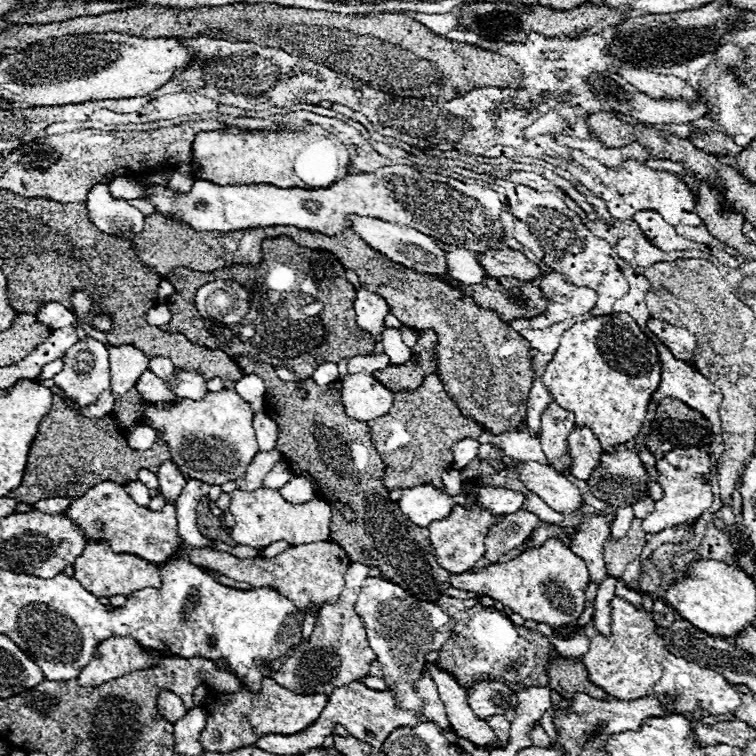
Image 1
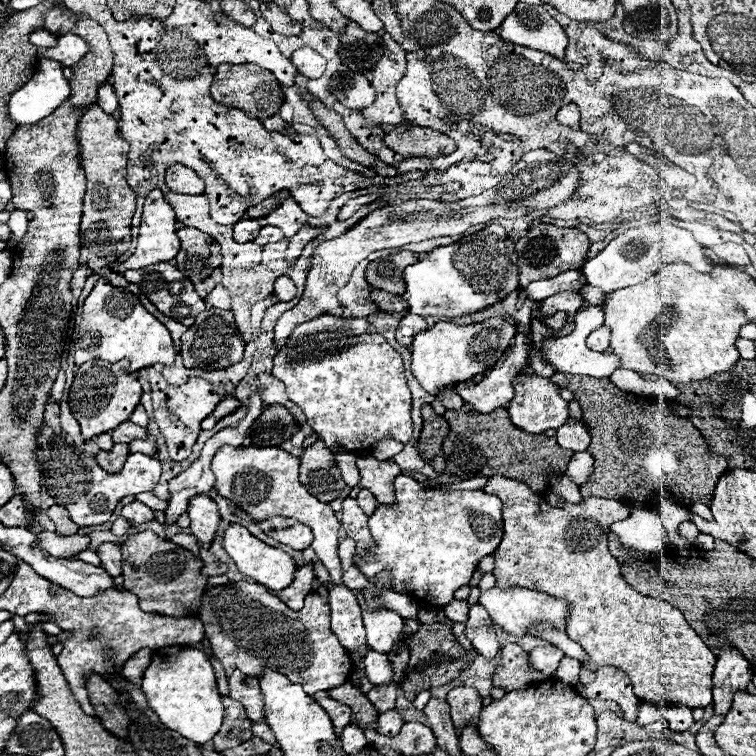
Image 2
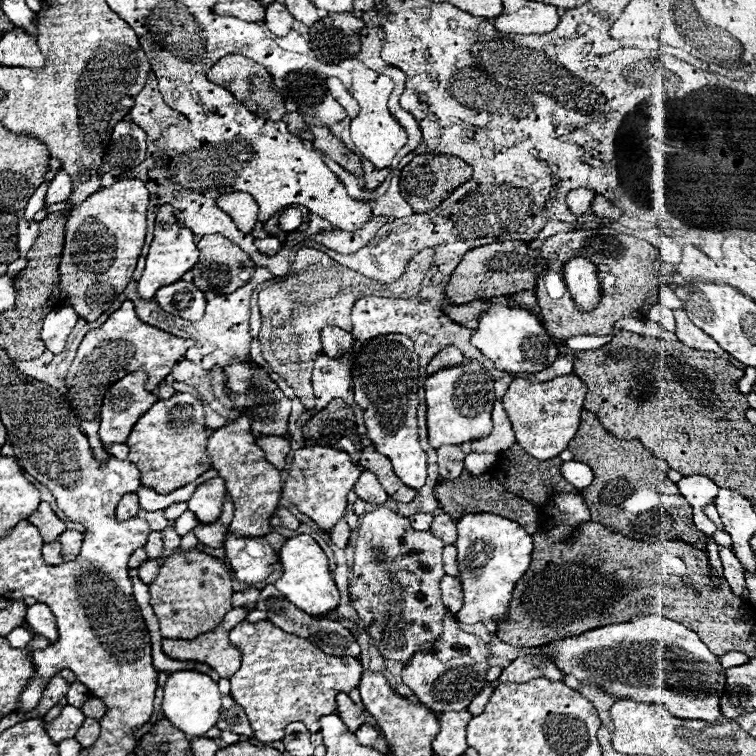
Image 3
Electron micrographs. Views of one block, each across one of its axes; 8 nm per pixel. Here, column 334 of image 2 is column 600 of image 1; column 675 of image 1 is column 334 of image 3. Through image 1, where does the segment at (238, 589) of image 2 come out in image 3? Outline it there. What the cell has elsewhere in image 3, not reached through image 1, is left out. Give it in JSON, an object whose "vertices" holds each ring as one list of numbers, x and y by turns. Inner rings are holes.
{"vertices":[[242,622,236,624,230,630,230,644,236,646,242,654,242,666,240,670,230,678,232,692,230,696,244,708,244,712,250,718,254,738,260,742,274,742,284,738,284,728,290,722,304,722,310,732,320,730,320,716,334,714,336,712,336,694,338,692,352,692,362,678,362,664,356,658,338,658,324,654,316,644,312,644,308,638,300,638,296,634,288,634,274,626,272,622]]}

